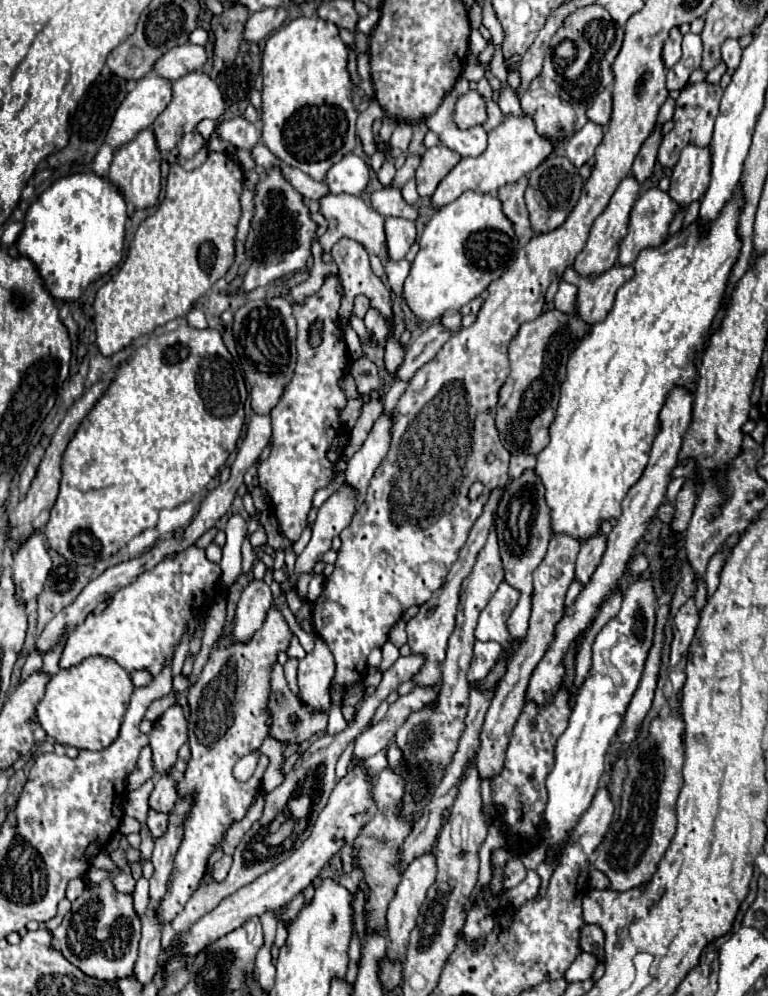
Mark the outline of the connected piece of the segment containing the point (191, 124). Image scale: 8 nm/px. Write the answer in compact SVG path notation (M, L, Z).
M201 70L191 72L187 76L181 76L179 80L173 82L171 90L173 90L173 100L169 102L169 106L153 122L153 134L155 134L155 140L157 140L157 148L161 152L173 150L177 146L177 142L183 138L185 132L195 130L199 120L203 120L203 118L219 120L223 110L225 110L223 98L221 98L221 92L219 92L217 84Z

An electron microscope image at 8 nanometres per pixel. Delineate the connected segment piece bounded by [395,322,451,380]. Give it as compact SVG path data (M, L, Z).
M439 322L431 324L423 334L419 334L407 348L405 348L405 358L401 366L395 370L395 380L409 380L417 368L427 364L429 360L435 358L435 354L443 348L443 344L449 340L449 332L441 328Z

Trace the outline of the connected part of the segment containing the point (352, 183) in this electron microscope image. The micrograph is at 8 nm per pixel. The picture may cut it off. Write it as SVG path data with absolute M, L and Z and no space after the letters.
M353 152L345 154L337 164L333 164L325 176L325 184L329 186L329 192L349 192L349 194L361 194L369 180L369 168L363 162L363 158L355 156Z

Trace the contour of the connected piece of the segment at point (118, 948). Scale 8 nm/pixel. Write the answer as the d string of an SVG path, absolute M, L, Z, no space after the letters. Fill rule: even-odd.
M105 880L99 888L85 890L73 902L71 912L63 918L53 936L55 946L81 972L99 980L119 980L133 974L141 940L141 920L133 910L133 898L115 892L111 880Z

